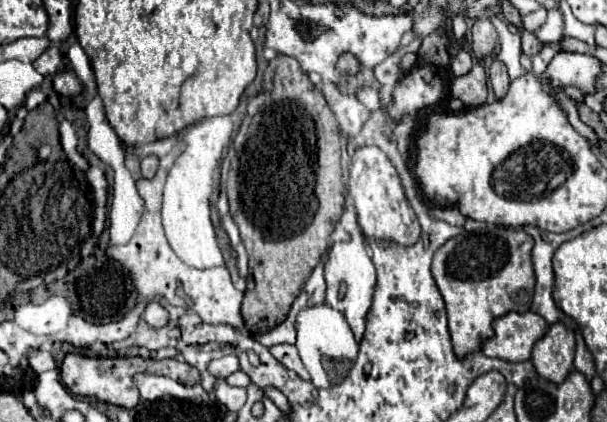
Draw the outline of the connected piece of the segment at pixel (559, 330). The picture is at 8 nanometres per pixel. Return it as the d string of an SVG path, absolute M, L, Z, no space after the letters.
M557 321L549 325L545 337L539 339L539 343L535 343L531 363L543 379L561 383L573 367L573 355L575 335L571 329L565 327L565 323Z

